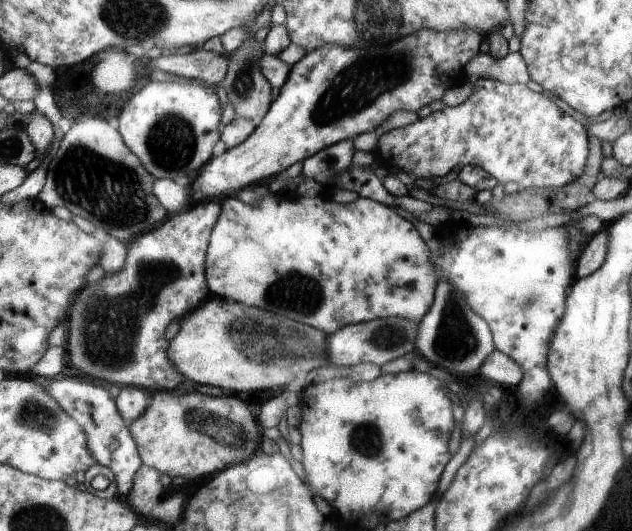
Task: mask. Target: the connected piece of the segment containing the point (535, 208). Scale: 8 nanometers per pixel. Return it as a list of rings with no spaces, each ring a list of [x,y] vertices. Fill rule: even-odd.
[[[592,137],[588,144],[588,157],[584,165],[583,172],[576,177],[575,180],[568,181],[565,185],[560,185],[554,188],[523,188],[518,189],[516,192],[505,194],[501,201],[491,201],[484,204],[487,211],[497,211],[497,213],[503,213],[507,217],[515,217],[516,221],[527,221],[531,219],[537,219],[542,217],[546,219],[551,214],[566,213],[571,210],[578,210],[585,204],[594,199],[592,195],[592,187],[595,185],[597,179],[595,176],[600,171],[600,163],[602,160],[601,144],[600,140],[596,137]]]

